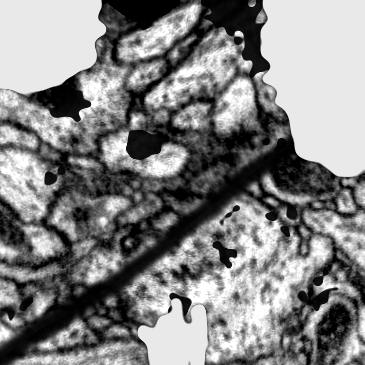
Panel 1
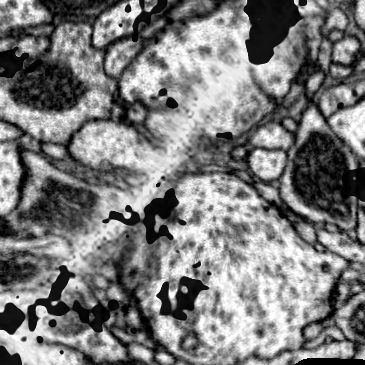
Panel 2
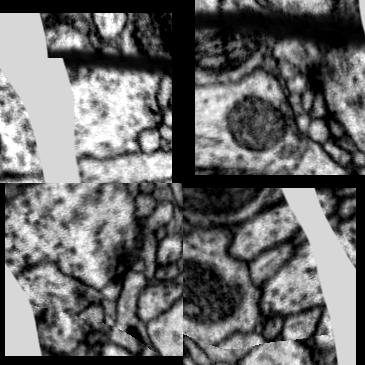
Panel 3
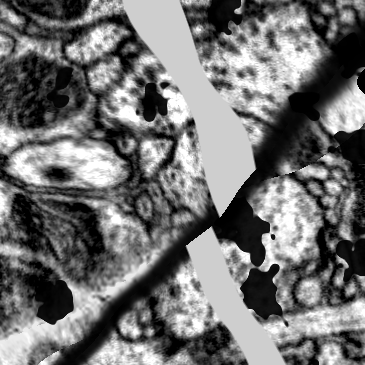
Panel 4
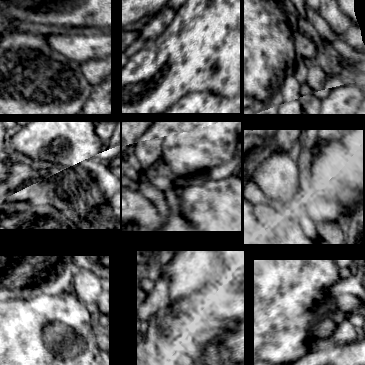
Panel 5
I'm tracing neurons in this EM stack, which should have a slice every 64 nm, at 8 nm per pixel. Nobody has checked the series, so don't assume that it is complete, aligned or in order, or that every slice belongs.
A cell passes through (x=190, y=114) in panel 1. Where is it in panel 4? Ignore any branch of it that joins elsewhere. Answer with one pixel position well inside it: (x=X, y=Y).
(x=154, y=152)

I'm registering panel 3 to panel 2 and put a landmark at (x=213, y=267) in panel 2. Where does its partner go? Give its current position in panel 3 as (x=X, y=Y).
(x=3, y=97)

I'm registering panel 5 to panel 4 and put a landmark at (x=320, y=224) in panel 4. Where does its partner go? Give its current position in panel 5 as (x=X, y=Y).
(x=341, y=281)

